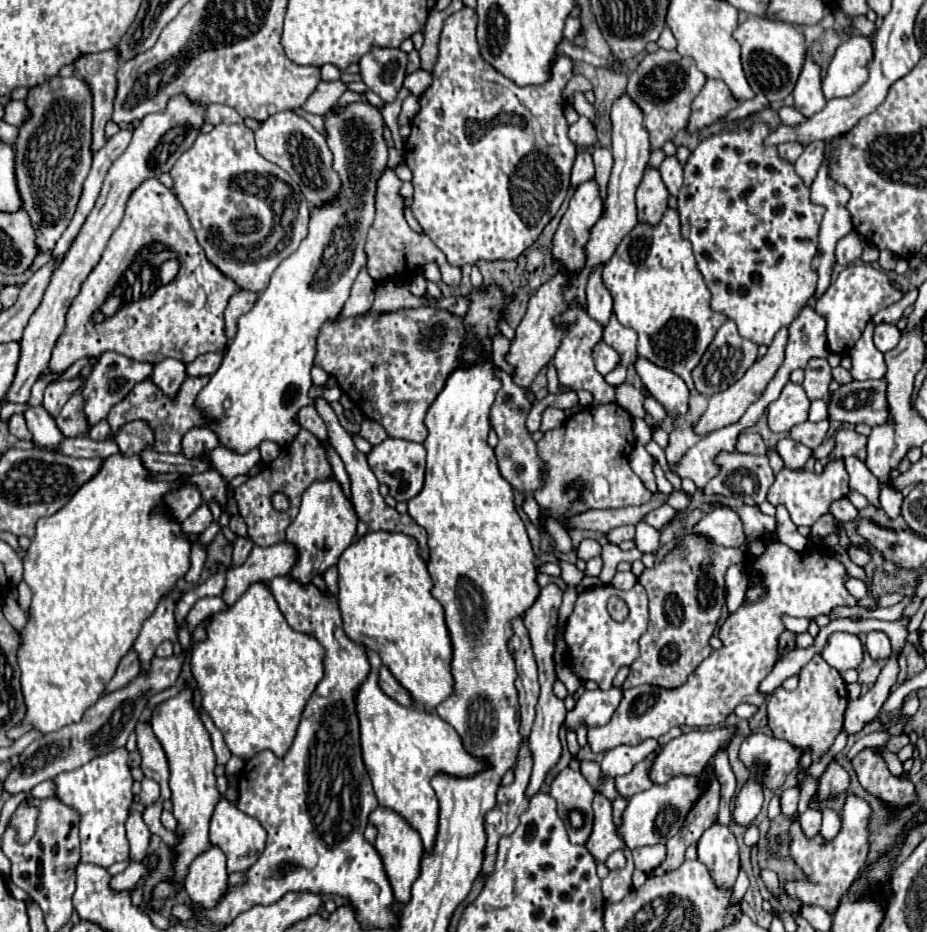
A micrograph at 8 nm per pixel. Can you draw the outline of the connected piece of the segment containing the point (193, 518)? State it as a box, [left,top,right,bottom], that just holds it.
[182,504,214,534]

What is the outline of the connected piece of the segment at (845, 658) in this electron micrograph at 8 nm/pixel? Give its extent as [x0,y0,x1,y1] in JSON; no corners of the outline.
[822,632,864,674]

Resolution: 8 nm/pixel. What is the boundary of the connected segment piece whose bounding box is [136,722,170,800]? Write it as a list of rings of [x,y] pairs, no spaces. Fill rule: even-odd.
[[[146,722],[136,724],[136,734],[138,734],[138,750],[142,754],[140,768],[146,778],[152,778],[160,784],[160,788],[162,788],[160,800],[168,800],[170,798],[170,788],[168,788],[170,768],[168,768],[166,754],[162,750],[162,744],[158,742],[158,738],[154,736],[152,728]]]

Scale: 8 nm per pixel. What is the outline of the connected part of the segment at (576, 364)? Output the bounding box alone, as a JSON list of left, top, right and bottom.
[554,304,616,406]

